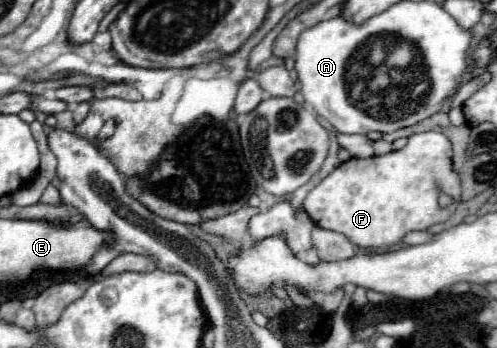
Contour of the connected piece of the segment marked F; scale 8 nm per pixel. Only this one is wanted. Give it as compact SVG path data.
M426 131L412 135L400 151L340 163L306 195L302 205L318 227L346 235L362 249L386 249L410 231L446 221L458 203L460 179L452 169L450 141L440 131Z

